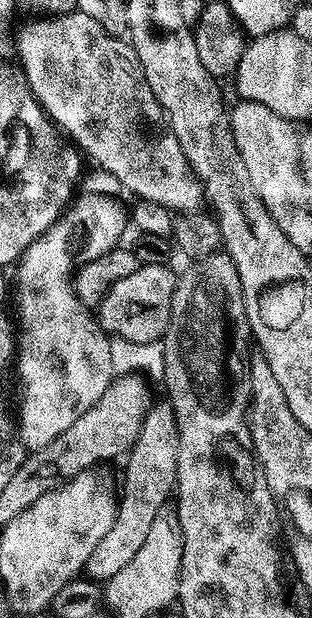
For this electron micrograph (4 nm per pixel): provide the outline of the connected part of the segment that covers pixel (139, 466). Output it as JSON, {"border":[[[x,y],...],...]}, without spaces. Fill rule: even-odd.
{"border":[[[160,402],[153,403],[147,418],[144,419],[142,430],[138,434],[136,443],[132,445],[126,456],[126,459],[128,459],[128,474],[124,478],[124,496],[122,492],[122,503],[119,505],[114,526],[110,526],[106,538],[102,538],[102,542],[98,542],[98,546],[94,546],[92,553],[88,555],[86,572],[91,579],[97,582],[111,580],[112,576],[118,574],[118,570],[122,570],[122,566],[126,566],[126,562],[130,562],[130,558],[138,552],[142,542],[146,540],[146,530],[150,530],[150,522],[154,522],[154,518],[164,506],[162,505],[163,499],[167,494],[169,497],[170,491],[173,489],[176,481],[179,450],[180,436],[176,425],[175,410],[173,410],[171,403],[168,402],[164,402],[164,404],[160,404]]]}

